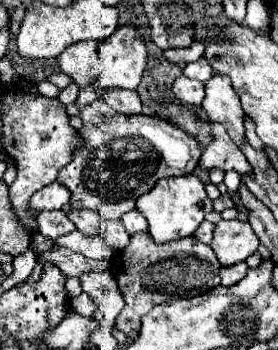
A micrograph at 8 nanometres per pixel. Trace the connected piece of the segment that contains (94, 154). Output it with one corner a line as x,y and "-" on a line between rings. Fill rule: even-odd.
102,99
78,107
84,121
78,131
82,147
74,151
72,161
58,175
58,183
72,193
68,209
92,209
104,219
120,221
126,211
136,207
138,197
148,193
158,179
194,173
202,149
196,139
180,127
144,113
120,115

